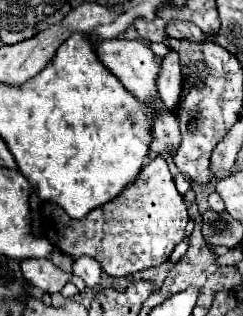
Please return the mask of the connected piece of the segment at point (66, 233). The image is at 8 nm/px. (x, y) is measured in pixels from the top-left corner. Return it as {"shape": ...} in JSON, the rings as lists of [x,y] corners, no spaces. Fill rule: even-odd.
{"shape":[[[160,156],[142,168],[138,180],[126,188],[118,200],[110,200],[110,204],[104,204],[102,208],[94,208],[88,216],[74,220],[62,208],[44,204],[42,218],[46,236],[58,250],[74,260],[90,256],[100,264],[102,272],[116,278],[132,276],[166,262],[174,246],[184,238],[188,224],[184,198],[178,194],[168,164]]]}

